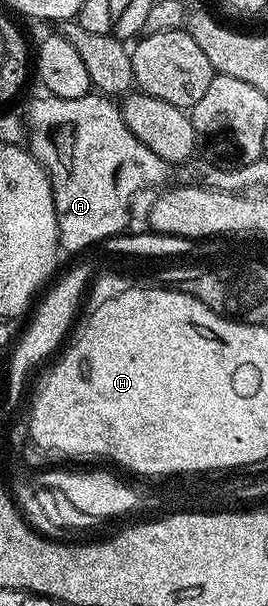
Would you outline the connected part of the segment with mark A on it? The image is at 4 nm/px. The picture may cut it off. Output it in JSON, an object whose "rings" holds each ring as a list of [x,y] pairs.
{"rings":[[[50,94],[42,95],[28,106],[27,116],[25,112],[25,140],[29,151],[42,162],[43,169],[51,178],[51,188],[55,192],[60,249],[64,253],[83,252],[90,244],[99,246],[111,236],[120,235],[119,216],[126,214],[131,196],[146,188],[158,189],[166,185],[169,165],[166,160],[153,154],[153,150],[149,150],[145,142],[137,139],[129,126],[125,126],[120,105],[114,99],[102,94],[88,94],[68,100]]]}

